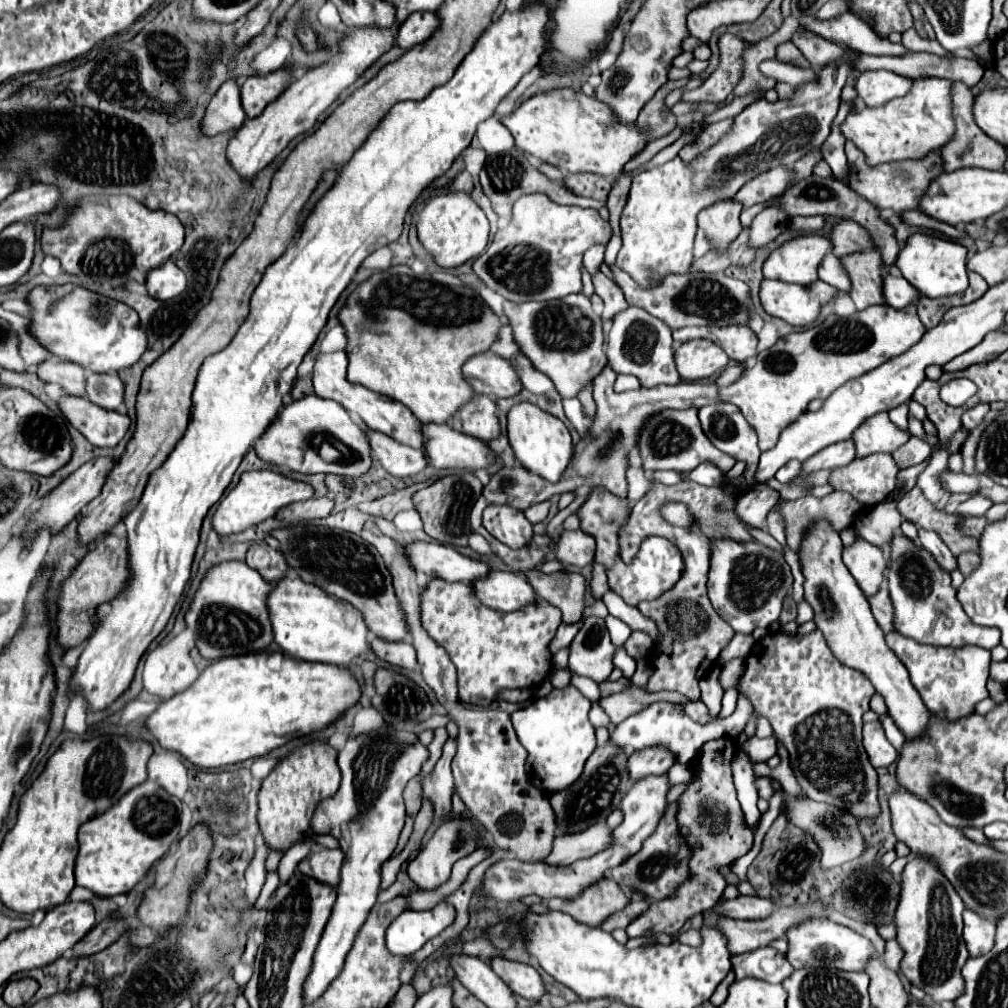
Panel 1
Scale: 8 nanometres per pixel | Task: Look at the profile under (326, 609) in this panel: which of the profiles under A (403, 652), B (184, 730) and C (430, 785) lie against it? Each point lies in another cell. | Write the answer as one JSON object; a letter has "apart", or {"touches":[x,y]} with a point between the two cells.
{"A":{"touches":[368,642]},"B":{"touches":[312,661]},"C":"apart"}

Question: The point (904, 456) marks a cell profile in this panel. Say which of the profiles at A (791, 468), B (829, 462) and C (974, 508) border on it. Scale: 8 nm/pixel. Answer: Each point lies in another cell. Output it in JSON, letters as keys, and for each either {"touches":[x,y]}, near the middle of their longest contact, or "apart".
{"A":"apart","B":"apart","C":"apart"}

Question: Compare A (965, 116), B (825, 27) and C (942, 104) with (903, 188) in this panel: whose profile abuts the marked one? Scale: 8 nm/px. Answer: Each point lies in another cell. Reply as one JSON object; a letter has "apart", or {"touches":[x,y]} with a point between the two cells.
{"A":{"touches":[942,161]},"B":"apart","C":{"touches":[888,161]}}

